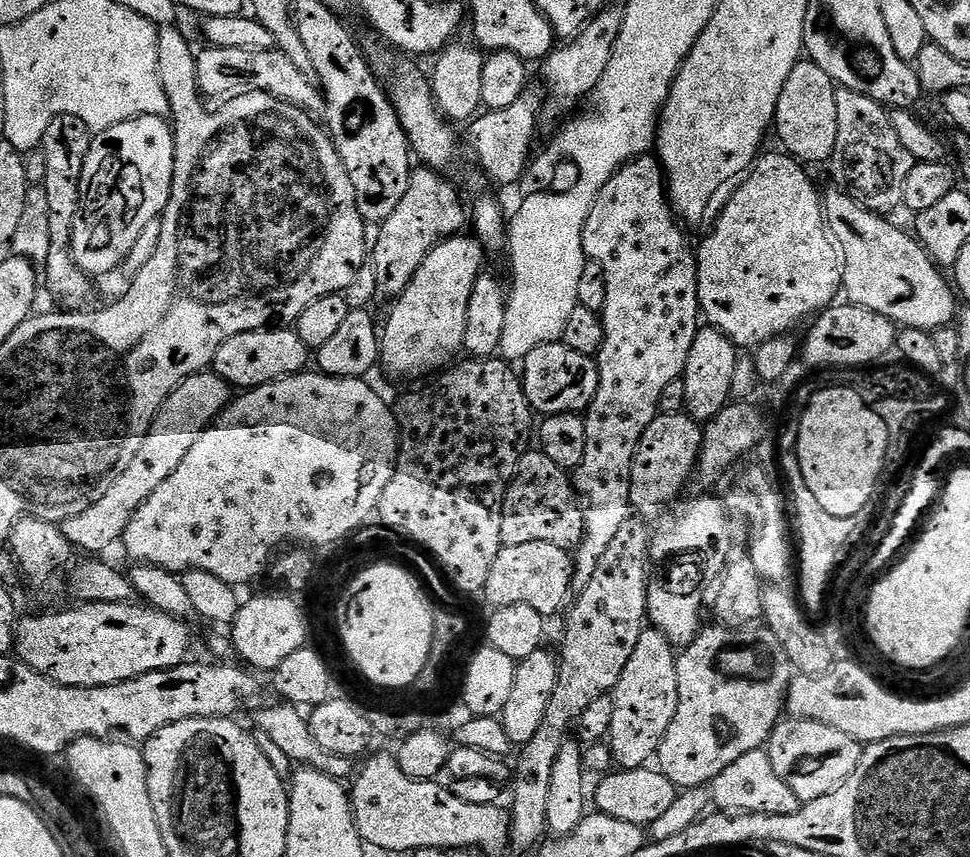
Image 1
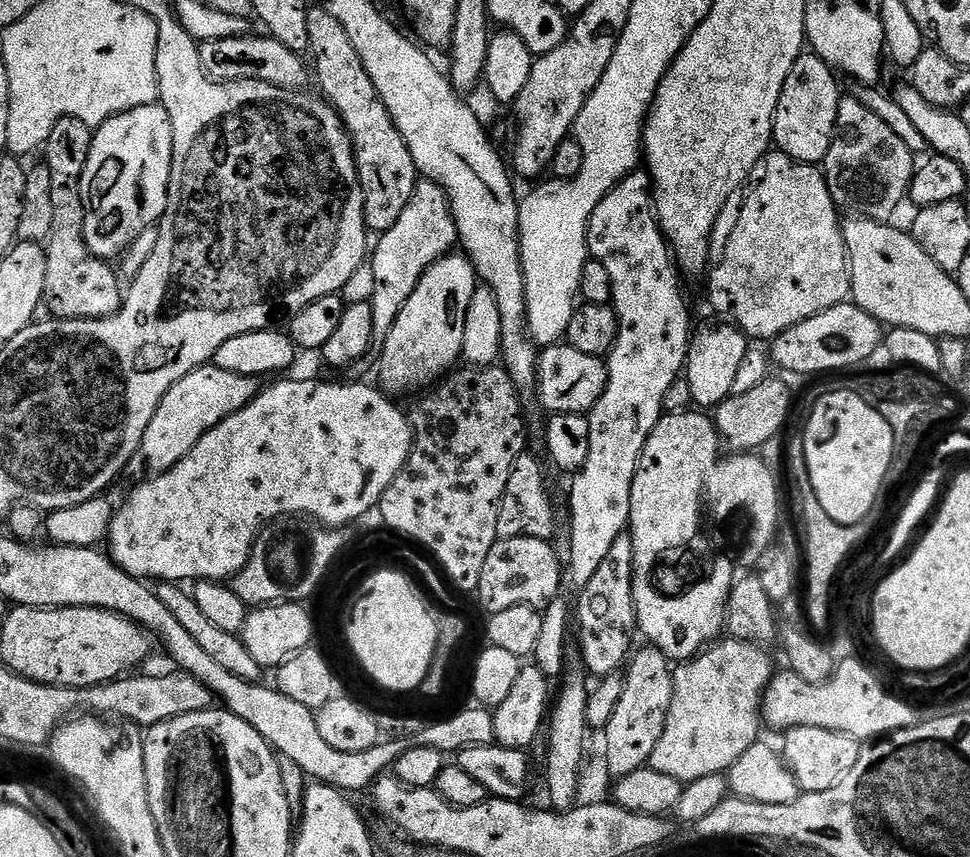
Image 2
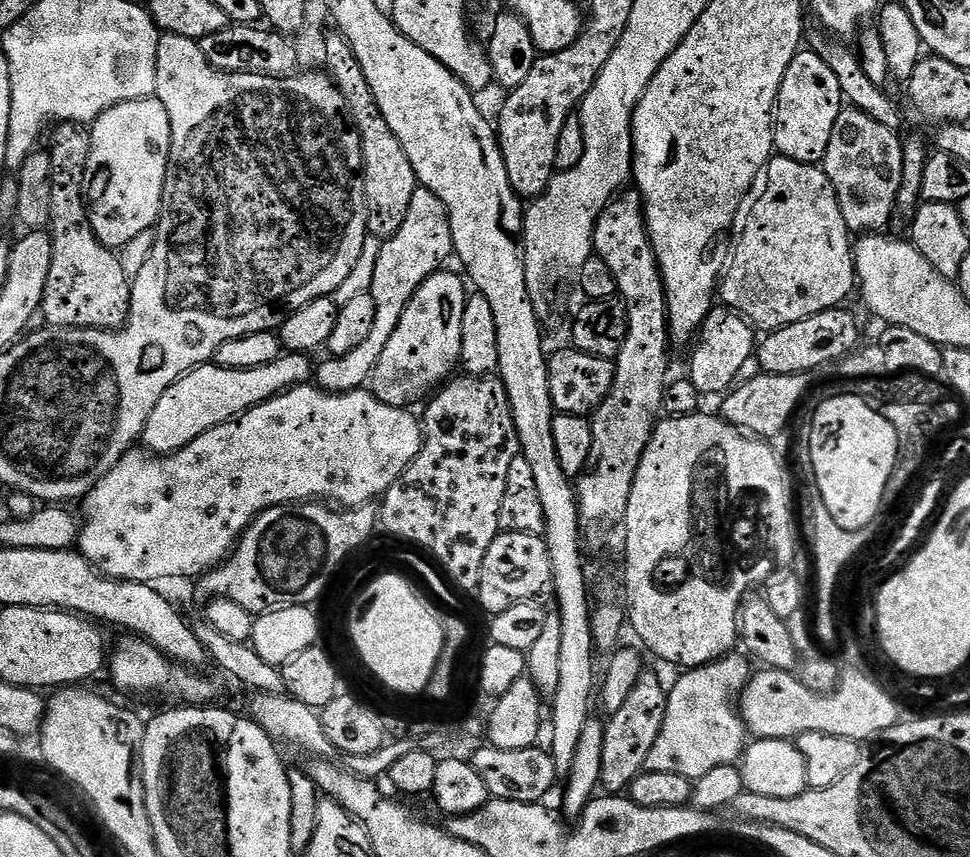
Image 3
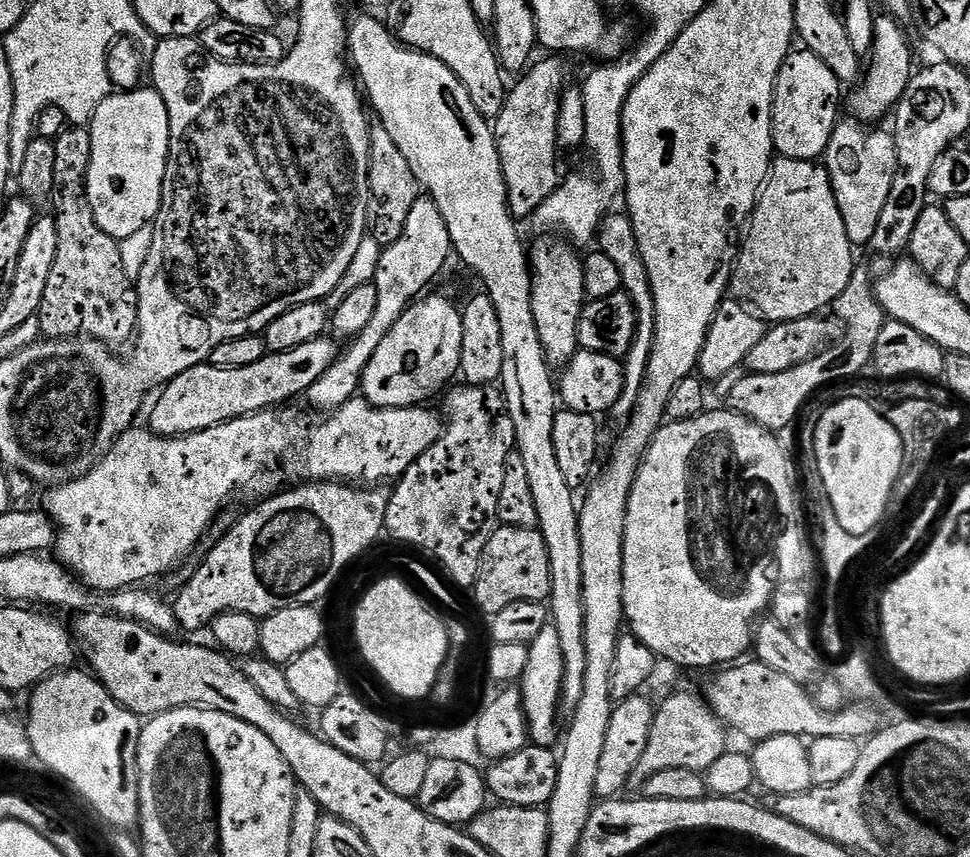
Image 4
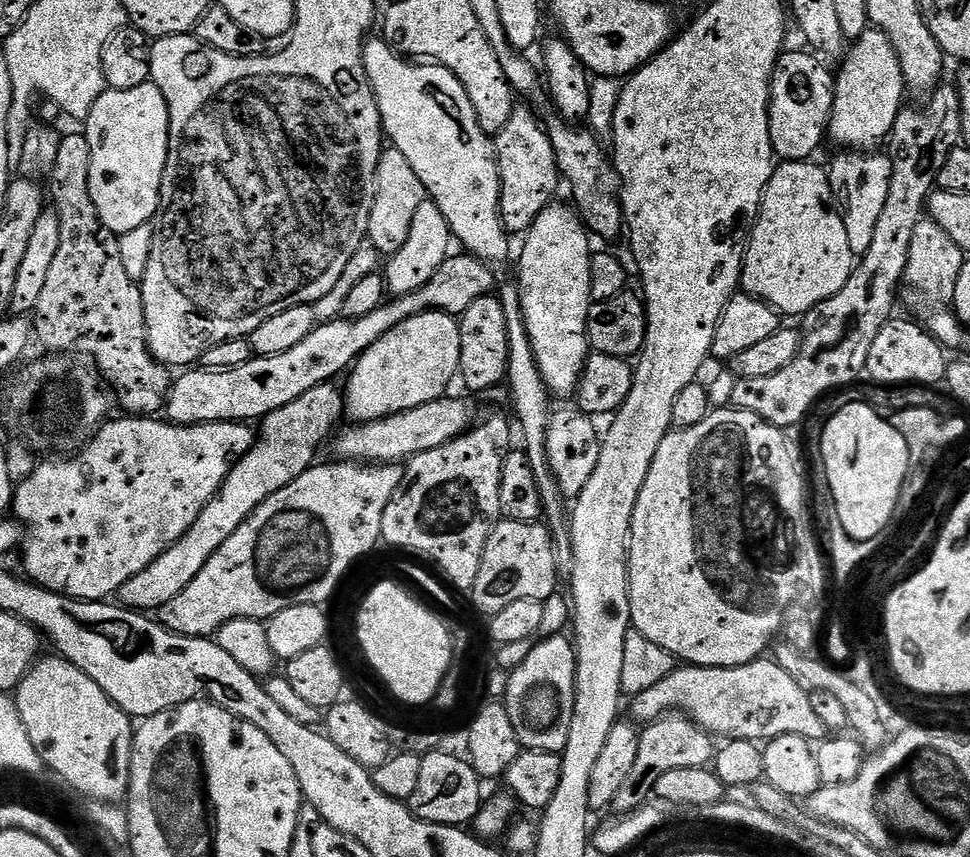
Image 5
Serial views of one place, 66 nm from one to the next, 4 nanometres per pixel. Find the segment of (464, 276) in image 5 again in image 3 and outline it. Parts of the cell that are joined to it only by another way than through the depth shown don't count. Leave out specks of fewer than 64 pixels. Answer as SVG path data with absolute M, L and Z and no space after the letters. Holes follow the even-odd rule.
M284 354L279 360L270 362L266 366L254 366L254 370L230 370L218 363L209 362L200 365L198 368L191 368L184 376L177 378L158 398L158 406L150 410L150 418L146 418L142 444L149 453L158 456L170 456L173 452L182 450L194 438L206 434L223 424L229 424L249 412L252 408L257 408L262 402L270 398L279 396L282 392L287 392L289 388L295 388L298 384L309 383L314 372L314 364L307 355L304 354Z

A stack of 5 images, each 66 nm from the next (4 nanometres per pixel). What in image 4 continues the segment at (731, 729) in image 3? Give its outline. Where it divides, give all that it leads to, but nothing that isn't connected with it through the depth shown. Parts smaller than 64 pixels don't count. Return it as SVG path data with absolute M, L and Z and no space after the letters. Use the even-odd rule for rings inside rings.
M676 692L664 701L659 701L654 726L650 726L650 742L646 742L646 750L638 761L634 774L630 774L630 785L636 790L643 789L645 782L654 778L662 770L694 770L701 774L707 773L718 758L729 747L728 736L720 719L708 707L703 695L695 696L692 692Z

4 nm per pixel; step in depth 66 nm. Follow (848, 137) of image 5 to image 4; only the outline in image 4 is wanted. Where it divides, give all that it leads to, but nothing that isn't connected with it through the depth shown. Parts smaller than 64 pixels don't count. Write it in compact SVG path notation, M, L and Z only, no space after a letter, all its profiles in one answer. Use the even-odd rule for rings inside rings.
M880 14L875 17L870 59L855 89L857 92L852 96L852 112L856 115L853 117L865 125L875 125L877 123L875 120L882 119L887 112L889 115L899 104L906 86L913 78L912 48L908 45L908 36L904 33L904 27L905 25L894 16Z

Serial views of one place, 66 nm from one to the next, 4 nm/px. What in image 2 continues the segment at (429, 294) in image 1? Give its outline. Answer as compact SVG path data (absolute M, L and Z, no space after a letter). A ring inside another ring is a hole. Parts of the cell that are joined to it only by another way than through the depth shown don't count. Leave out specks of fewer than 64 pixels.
M456 255L443 256L434 266L430 266L430 270L426 270L426 274L422 274L422 282L418 282L414 294L410 294L406 306L402 306L402 314L398 314L396 324L379 349L378 384L393 397L435 385L441 377L453 371L452 363L461 359L466 310L470 310L470 298L478 286L478 277L467 255Z

